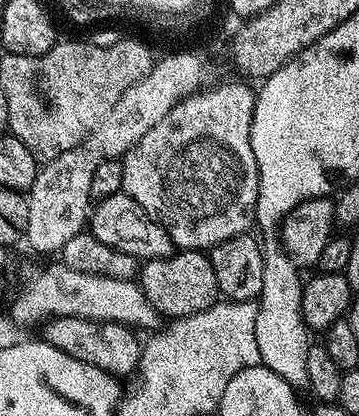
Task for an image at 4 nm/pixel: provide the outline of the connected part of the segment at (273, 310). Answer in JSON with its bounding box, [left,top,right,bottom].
[255,238,310,390]

